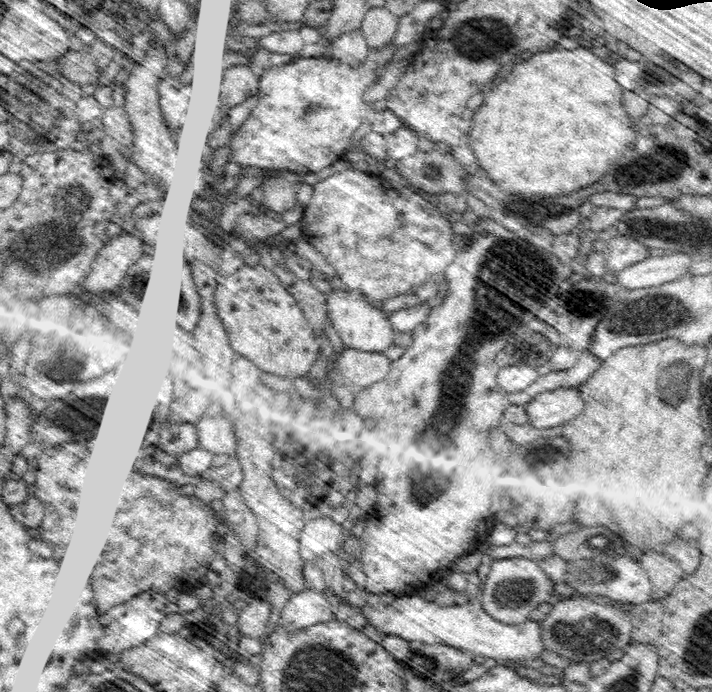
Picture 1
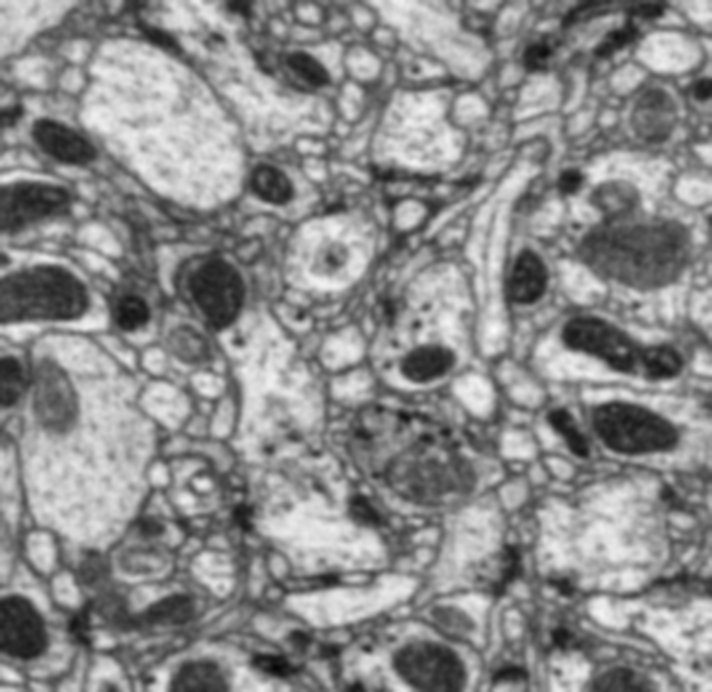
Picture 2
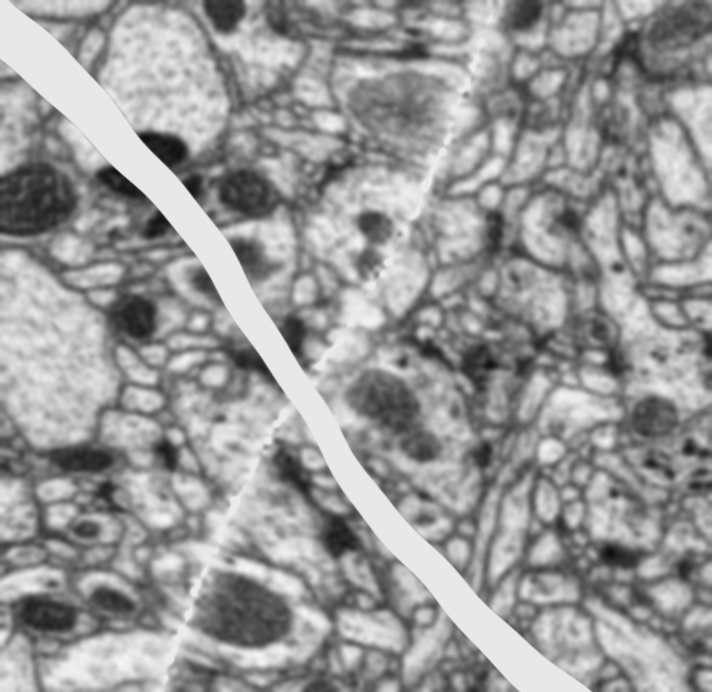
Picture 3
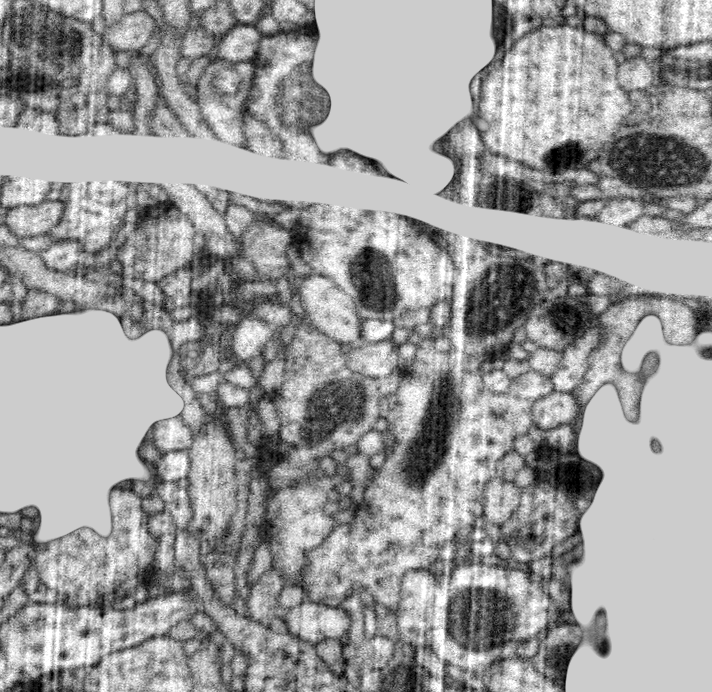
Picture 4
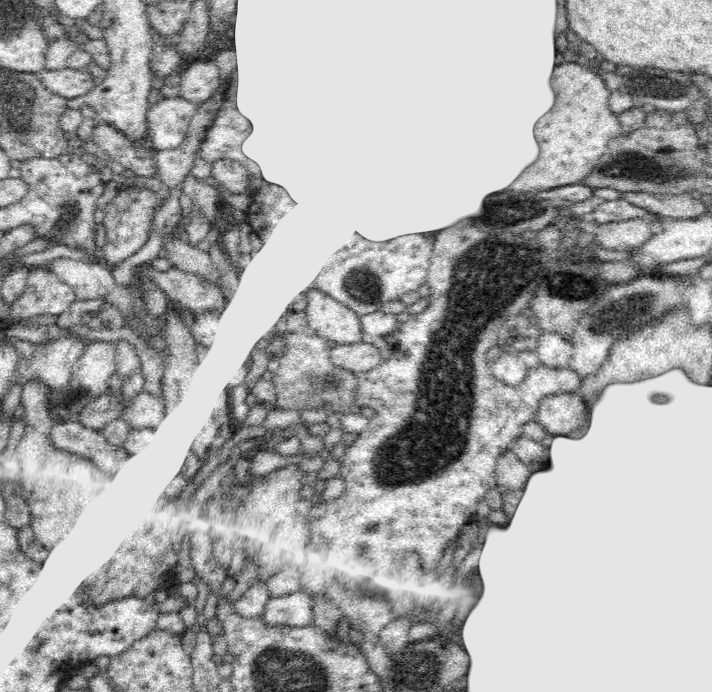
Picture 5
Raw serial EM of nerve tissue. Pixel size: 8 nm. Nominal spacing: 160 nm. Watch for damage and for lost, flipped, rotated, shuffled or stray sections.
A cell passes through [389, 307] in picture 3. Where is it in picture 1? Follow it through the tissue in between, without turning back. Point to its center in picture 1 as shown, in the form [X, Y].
[363, 329]

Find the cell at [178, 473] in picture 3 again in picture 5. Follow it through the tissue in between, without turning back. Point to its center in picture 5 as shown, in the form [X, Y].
[511, 474]

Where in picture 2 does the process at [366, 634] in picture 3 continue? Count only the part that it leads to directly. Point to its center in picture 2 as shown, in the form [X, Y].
[463, 616]

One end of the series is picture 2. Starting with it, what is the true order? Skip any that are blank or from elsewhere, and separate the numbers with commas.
2, 1, 5, 4, 3

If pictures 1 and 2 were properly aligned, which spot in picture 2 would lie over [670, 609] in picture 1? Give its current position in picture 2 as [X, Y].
[60, 596]

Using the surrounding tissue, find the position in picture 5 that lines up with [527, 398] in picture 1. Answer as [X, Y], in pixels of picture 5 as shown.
[529, 402]

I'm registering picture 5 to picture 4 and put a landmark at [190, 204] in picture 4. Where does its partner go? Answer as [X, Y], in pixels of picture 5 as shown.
[157, 179]

